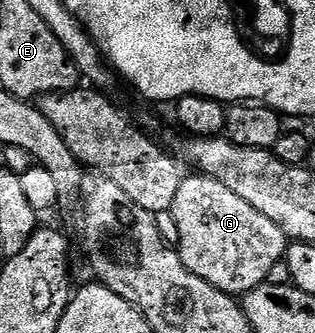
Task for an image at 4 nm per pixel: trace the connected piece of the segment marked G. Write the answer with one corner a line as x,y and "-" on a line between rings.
192,173
193,176
184,177
180,190
177,192
177,200
173,200
170,210
173,212
173,220
177,220
181,240
177,247
181,260
193,276
201,276
213,288
221,288
221,292
232,296
248,294
253,288
264,285
267,282
269,272
273,272
273,264
284,261
289,245
289,239
269,216
257,212
257,208
251,207
246,200
241,200
237,192
225,188
221,180
210,178
208,174

